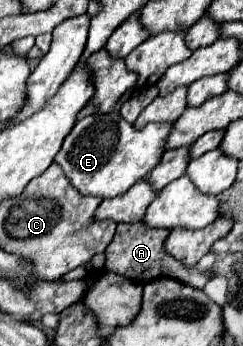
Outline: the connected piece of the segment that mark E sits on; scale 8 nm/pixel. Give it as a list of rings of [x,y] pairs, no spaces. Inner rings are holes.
[[[115,111],[105,115],[91,115],[75,123],[59,153],[55,155],[55,163],[61,165],[67,179],[83,195],[111,199],[129,191],[129,187],[145,179],[155,169],[165,153],[165,143],[171,131],[173,123],[147,123],[145,127],[137,129]]]

